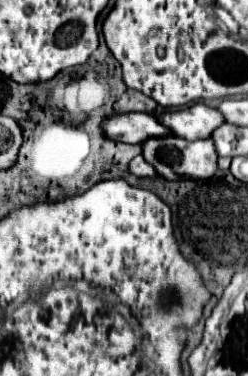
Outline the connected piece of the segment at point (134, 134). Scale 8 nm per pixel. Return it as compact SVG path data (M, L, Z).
M148 113L112 115L102 123L102 129L108 139L122 143L144 143L150 137L166 137L172 133L154 115Z

